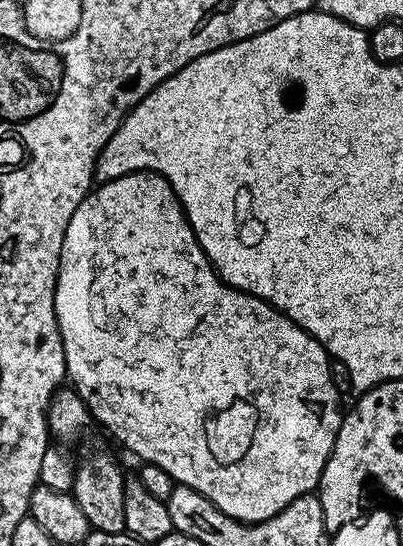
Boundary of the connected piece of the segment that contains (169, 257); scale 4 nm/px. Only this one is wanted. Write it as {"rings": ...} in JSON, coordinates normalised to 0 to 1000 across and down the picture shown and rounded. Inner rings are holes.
{"rings":[[[328,311],[313,322],[293,322],[283,330],[241,339],[233,352],[218,353],[203,366],[203,374],[194,374],[184,396],[174,396],[174,410],[164,410],[164,425],[154,440],[149,496],[139,507],[134,564],[139,566],[144,601],[154,615],[159,676],[176,712],[186,714],[191,725],[213,740],[218,756],[228,760],[231,767],[236,767],[241,775],[251,773],[323,830],[340,832],[340,835],[350,839],[345,842],[350,848],[402,857],[402,864],[419,868],[429,885],[481,894],[494,905],[519,912],[543,934],[561,938],[561,945],[588,949],[596,956],[648,956],[650,952],[660,952],[670,945],[700,938],[700,930],[710,930],[722,919],[752,908],[752,905],[772,905],[792,892],[794,866],[804,863],[804,853],[814,846],[819,828],[829,821],[829,806],[839,799],[839,784],[844,782],[844,767],[849,764],[849,749],[844,751],[844,729],[849,729],[849,722],[846,716],[836,714],[829,696],[819,689],[824,656],[787,619],[762,612],[739,593],[730,593],[730,586],[712,582],[700,570],[685,568],[670,555],[653,553],[650,548],[635,546],[625,538],[613,538],[598,531],[583,531],[576,524],[563,524],[563,520],[546,511],[543,500],[538,500],[526,482],[519,480],[516,473],[506,467],[506,456],[491,447],[486,429],[476,423],[476,414],[467,408],[462,394],[457,394],[457,383],[442,366],[442,359],[432,352],[432,344],[402,321],[385,319],[377,311]]]}

